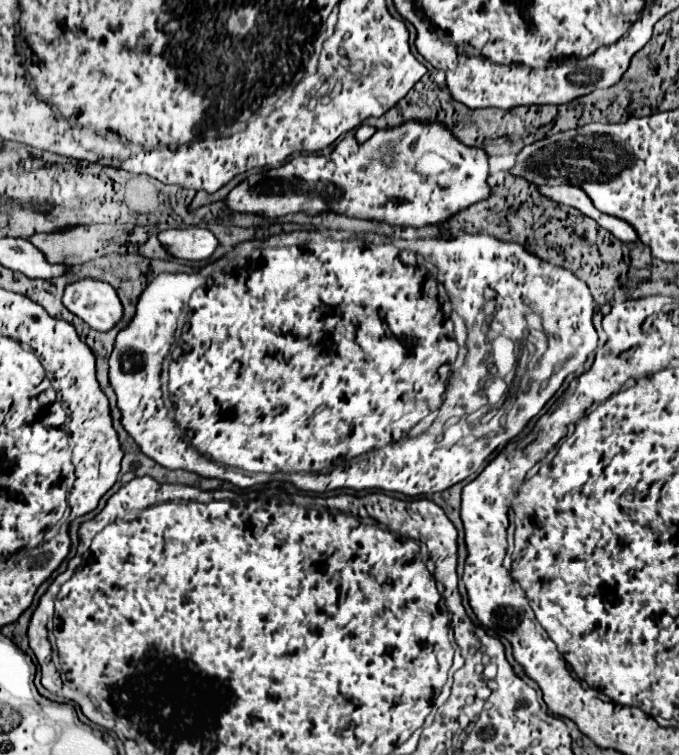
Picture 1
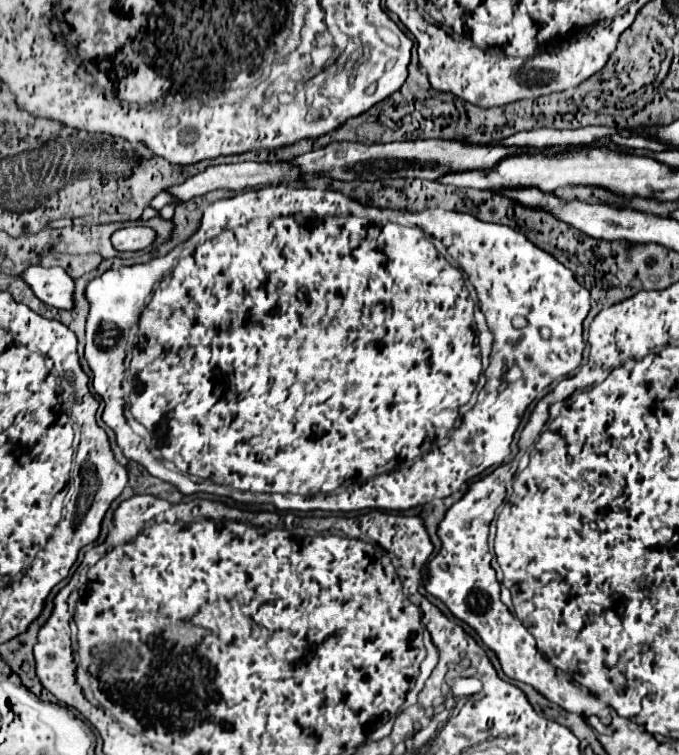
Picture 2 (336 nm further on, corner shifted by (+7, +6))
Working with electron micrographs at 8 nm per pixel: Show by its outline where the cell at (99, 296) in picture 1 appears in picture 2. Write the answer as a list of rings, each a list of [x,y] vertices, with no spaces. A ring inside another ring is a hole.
[[[31,266],[25,270],[23,280],[29,282],[35,296],[43,300],[45,304],[61,310],[73,310],[75,300],[75,282],[63,268],[43,268],[43,266]]]

